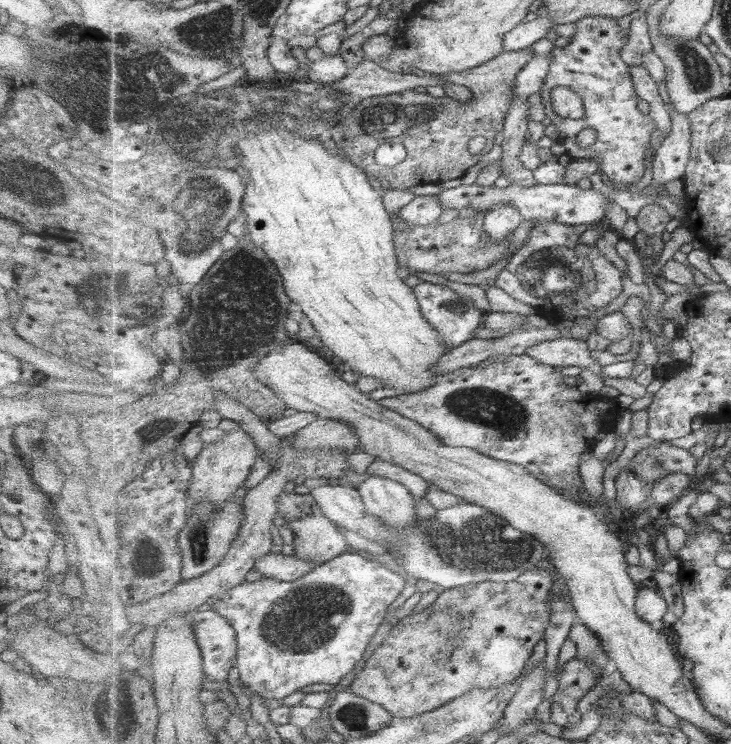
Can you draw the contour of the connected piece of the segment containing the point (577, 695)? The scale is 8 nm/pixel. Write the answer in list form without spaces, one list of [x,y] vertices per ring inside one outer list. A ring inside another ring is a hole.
[[[574,658],[563,665],[558,679],[559,691],[551,700],[550,718],[563,728],[577,712],[579,700],[597,684],[597,675],[583,659]]]

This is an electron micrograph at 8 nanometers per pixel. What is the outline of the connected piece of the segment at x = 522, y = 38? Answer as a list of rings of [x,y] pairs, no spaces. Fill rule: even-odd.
[[[553,16],[547,18],[537,17],[531,22],[519,24],[512,32],[509,32],[505,40],[505,51],[521,51],[528,49],[532,44],[543,40],[549,32],[555,31]]]

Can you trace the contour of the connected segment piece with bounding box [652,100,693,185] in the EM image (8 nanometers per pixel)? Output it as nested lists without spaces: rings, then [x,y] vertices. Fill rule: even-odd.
[[[671,100],[667,102],[666,107],[671,114],[673,128],[656,151],[652,167],[652,182],[663,185],[673,180],[681,180],[685,175],[691,159],[691,133],[693,133],[693,124],[688,115],[679,113]]]

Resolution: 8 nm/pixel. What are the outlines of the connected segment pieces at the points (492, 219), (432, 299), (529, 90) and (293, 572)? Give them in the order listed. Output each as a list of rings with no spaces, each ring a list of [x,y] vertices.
[[[503,205],[486,212],[484,227],[485,231],[495,239],[501,241],[512,236],[513,230],[521,224],[524,216],[515,205]]]
[[[423,281],[413,287],[413,292],[416,293],[417,300],[420,302],[421,312],[429,320],[429,324],[433,324],[437,332],[441,332],[441,340],[451,349],[465,344],[470,338],[473,339],[475,330],[484,326],[486,311],[479,310],[470,302],[466,303],[448,286]]]
[[[539,53],[533,55],[527,66],[519,72],[515,80],[513,94],[521,99],[529,100],[529,97],[540,92],[540,88],[545,84],[549,68],[553,62],[553,53]]]
[[[269,553],[257,560],[253,570],[264,575],[263,578],[293,582],[303,578],[314,569],[315,561],[301,559],[299,555],[285,555],[282,553]]]

